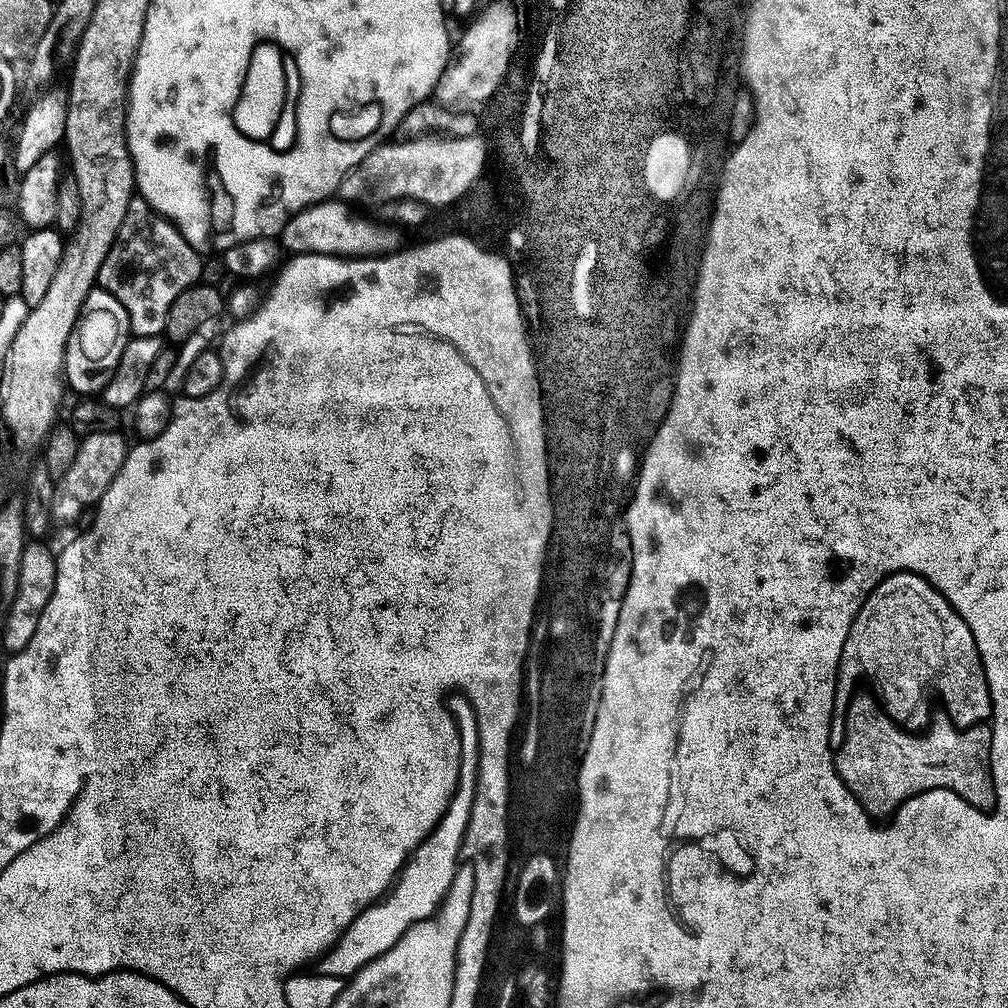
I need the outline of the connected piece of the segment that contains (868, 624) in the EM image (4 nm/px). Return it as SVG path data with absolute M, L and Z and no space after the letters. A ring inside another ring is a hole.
M912 568L910 574L886 574L866 594L862 627L868 631L868 688L862 693L862 716L868 722L868 804L864 809L886 810L890 806L908 806L912 800L920 800L920 796L928 796L931 792L962 792L974 804L990 804L992 790L982 768L982 748L984 736L996 736L996 700L992 700L992 682L988 680L988 668L984 668L980 640L976 640L976 632L972 632L970 626L964 625L962 614L954 610L952 598L942 590L940 584L928 584L924 578L920 578L916 568Z

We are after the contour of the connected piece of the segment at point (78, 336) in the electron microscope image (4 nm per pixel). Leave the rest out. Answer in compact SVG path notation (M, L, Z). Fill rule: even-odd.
M97 286L84 299L80 307L80 317L76 319L76 326L72 329L72 336L66 346L64 355L64 379L67 387L76 394L96 394L107 384L112 371L118 366L122 358L122 350L126 350L130 339L128 315L110 293Z

